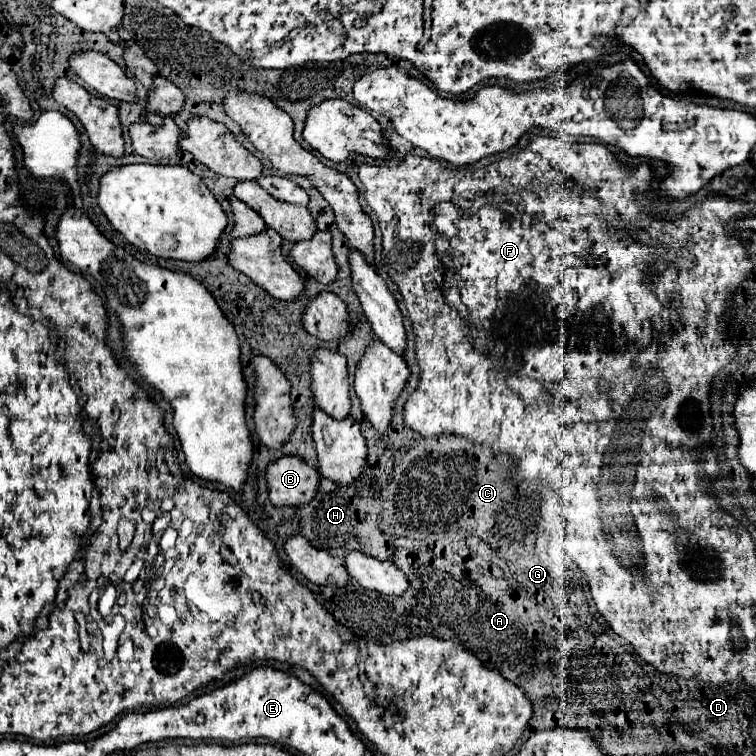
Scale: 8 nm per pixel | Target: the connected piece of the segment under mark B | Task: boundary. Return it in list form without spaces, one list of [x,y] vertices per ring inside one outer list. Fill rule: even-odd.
[[[287,455],[267,467],[267,487],[273,505],[303,507],[315,499],[321,475],[301,457]]]

